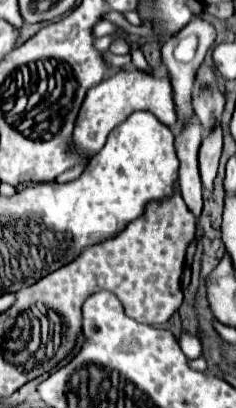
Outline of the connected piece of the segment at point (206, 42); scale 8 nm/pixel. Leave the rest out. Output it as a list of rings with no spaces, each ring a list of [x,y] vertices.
[[[195,17],[193,21],[189,21],[179,33],[175,33],[173,37],[169,37],[163,47],[161,47],[161,53],[163,53],[163,65],[165,69],[169,71],[169,77],[171,77],[171,85],[173,85],[173,93],[175,93],[175,105],[177,105],[177,123],[179,127],[187,121],[187,119],[193,119],[195,113],[193,113],[193,107],[191,107],[191,93],[193,93],[193,85],[195,85],[195,73],[197,69],[201,67],[203,63],[203,57],[205,53],[209,51],[209,47],[213,45],[215,41],[215,29]]]

